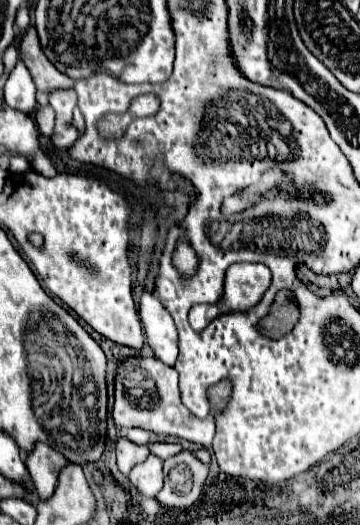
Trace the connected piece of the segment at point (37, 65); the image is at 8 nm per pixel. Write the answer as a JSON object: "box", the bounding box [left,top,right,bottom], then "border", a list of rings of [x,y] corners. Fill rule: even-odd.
{"box":[19,27,73,93],"border":[[[35,27],[27,29],[25,37],[21,39],[19,53],[21,53],[21,59],[25,61],[25,65],[27,65],[27,69],[29,69],[39,91],[49,93],[49,91],[55,91],[55,89],[71,89],[73,87],[73,79],[63,75],[61,71],[57,71],[49,63],[49,59],[43,55]]]}

